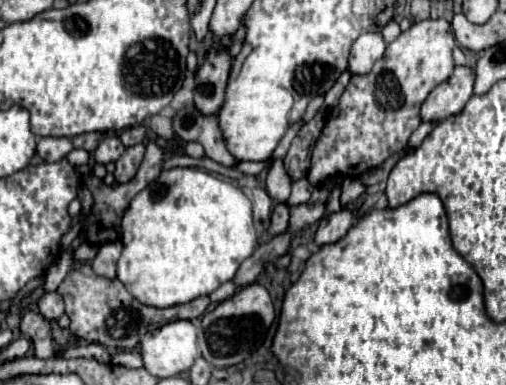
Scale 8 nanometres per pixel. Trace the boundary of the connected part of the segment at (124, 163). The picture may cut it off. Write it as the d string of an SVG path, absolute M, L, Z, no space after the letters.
M139 143L135 147L129 147L125 151L125 155L115 163L115 179L117 179L117 183L129 181L137 173L143 157L145 157L145 145L143 143Z

